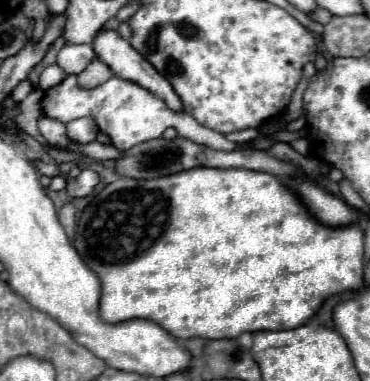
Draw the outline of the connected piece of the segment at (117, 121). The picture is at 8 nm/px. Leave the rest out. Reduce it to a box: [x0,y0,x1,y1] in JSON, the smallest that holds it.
[42,75,242,151]

